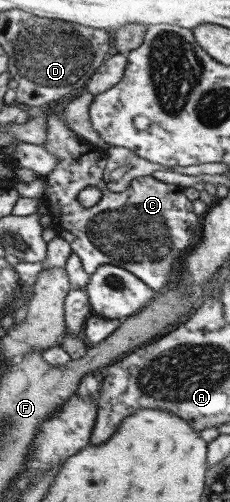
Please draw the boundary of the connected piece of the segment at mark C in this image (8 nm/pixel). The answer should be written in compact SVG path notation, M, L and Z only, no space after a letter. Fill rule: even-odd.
M61 111L51 112L46 116L46 144L44 148L58 158L58 165L51 174L46 175L48 187L44 194L48 214L52 218L52 227L56 235L69 243L71 250L81 257L84 269L92 275L102 264L119 265L140 277L151 288L161 290L173 278L178 270L179 258L203 242L203 215L193 212L193 202L184 193L184 188L175 184L161 182L153 176L139 177L133 180L125 192L115 193L104 184L104 172L108 166L106 156L100 154L101 148L79 135L70 127L66 116ZM88 186L101 189L101 200L87 208L81 200L81 194Z

